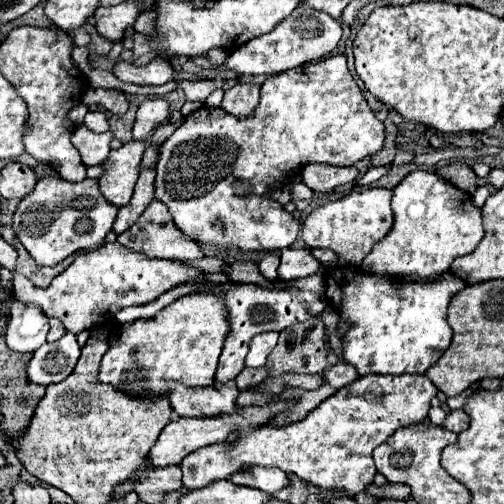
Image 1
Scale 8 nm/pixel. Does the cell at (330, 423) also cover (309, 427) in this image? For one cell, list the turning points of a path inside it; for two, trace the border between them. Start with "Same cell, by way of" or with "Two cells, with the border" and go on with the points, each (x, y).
Same cell, by way of (310, 428)

